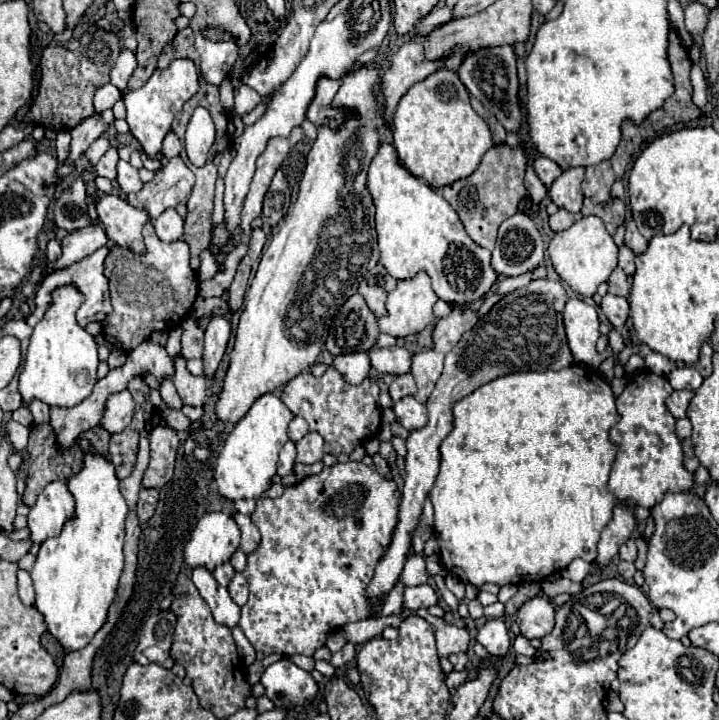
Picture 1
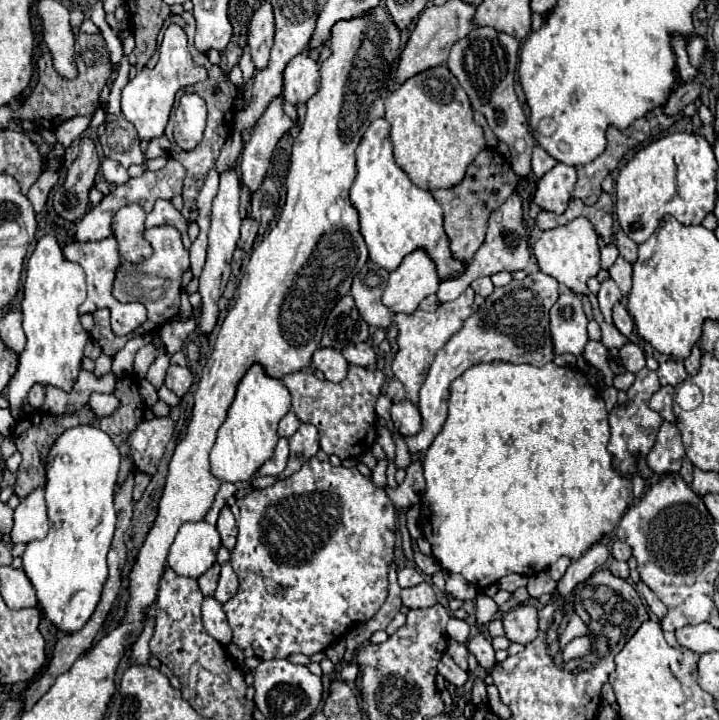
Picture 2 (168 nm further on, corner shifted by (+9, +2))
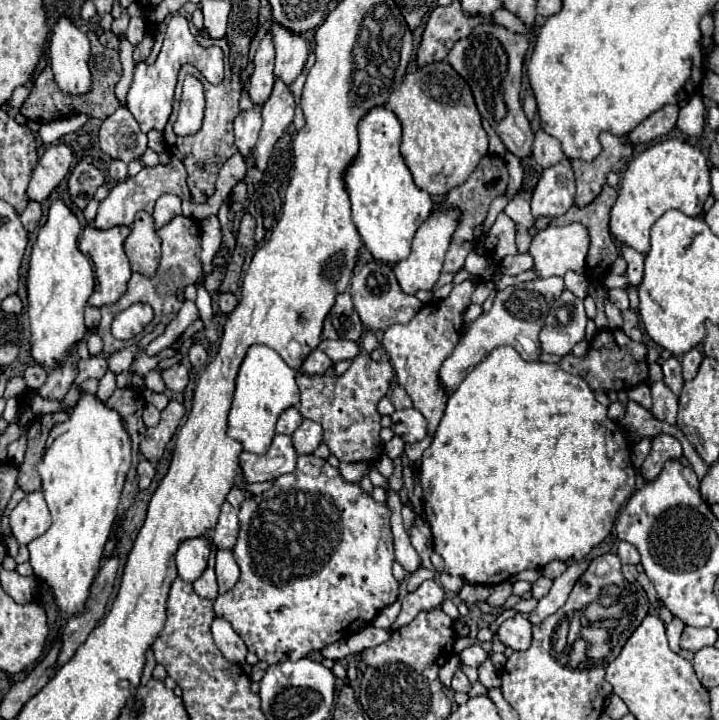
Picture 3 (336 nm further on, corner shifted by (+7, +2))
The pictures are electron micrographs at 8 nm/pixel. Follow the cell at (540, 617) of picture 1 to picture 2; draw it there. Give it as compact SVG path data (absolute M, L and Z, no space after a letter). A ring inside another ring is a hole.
M523 603L515 609L511 609L503 617L503 627L505 627L505 637L509 641L527 645L529 641L533 641L537 637L537 629L539 629L537 607L533 607L531 603Z

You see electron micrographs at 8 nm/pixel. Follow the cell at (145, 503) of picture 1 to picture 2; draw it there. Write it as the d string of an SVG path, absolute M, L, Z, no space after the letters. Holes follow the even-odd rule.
M137 473L137 475L135 475L133 501L139 501L139 499L141 499L141 495L143 495L145 489L147 489L147 485L149 485L149 475L145 475L145 473Z

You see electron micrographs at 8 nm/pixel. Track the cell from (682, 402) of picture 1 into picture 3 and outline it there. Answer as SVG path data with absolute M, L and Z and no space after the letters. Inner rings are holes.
M655 381L651 385L651 397L653 397L651 413L659 421L667 421L667 423L675 425L675 417L677 417L677 395L663 381Z

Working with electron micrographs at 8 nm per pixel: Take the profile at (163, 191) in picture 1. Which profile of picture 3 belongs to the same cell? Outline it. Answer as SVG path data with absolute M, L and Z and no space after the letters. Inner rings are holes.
M171 157L171 161L167 165L143 167L135 177L129 177L129 179L117 183L109 191L107 199L99 205L99 211L97 211L97 217L95 217L95 227L97 229L111 229L115 225L131 225L133 219L135 219L135 213L139 213L139 211L153 213L151 209L153 209L157 197L161 197L163 193L175 193L181 199L189 199L191 193L189 193L185 179L187 179L185 167L177 157Z

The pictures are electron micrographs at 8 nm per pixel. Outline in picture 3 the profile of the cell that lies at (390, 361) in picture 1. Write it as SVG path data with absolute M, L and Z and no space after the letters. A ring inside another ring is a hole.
M321 339L319 349L321 349L333 363L339 363L339 361L343 361L343 359L353 359L353 357L359 355L359 345L357 345L355 341L345 341L345 339L339 339L339 341Z

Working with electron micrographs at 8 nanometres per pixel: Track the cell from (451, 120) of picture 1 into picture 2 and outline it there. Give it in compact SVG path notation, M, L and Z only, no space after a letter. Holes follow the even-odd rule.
M447 65L427 69L407 79L385 99L385 109L385 119L391 123L395 161L421 189L433 191L457 185L469 163L485 149L483 129L473 119L469 97Z

